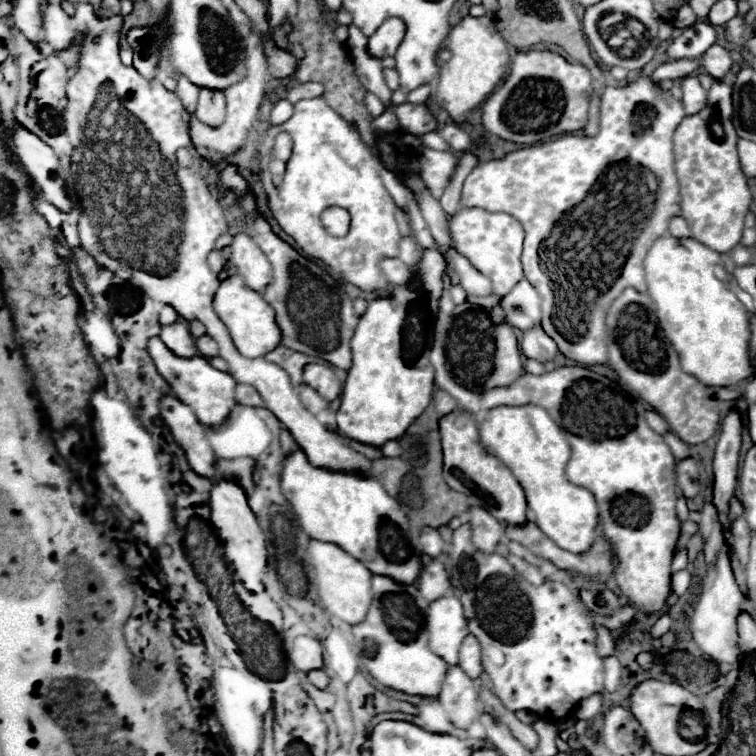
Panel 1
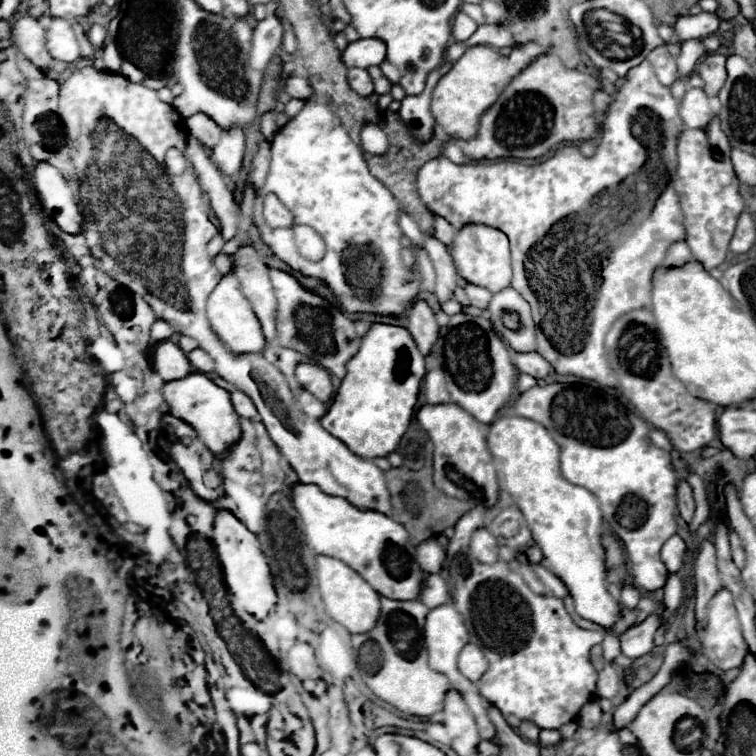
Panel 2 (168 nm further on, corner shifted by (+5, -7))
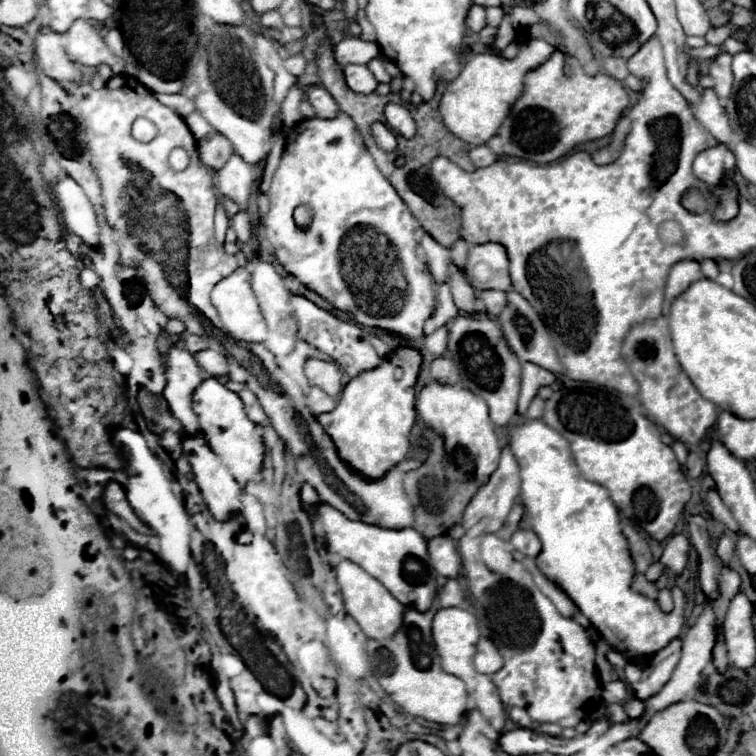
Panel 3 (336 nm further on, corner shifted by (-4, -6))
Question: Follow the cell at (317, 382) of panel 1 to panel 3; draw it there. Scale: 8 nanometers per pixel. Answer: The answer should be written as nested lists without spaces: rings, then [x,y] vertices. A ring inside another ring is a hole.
[[[308,360],[306,378],[310,384],[322,388],[330,396],[338,396],[342,392],[342,372],[330,360]]]

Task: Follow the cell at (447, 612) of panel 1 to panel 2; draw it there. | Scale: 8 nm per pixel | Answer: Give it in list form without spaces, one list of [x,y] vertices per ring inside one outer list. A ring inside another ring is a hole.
[[[453,605],[435,607],[435,609],[431,609],[429,615],[427,615],[427,623],[425,623],[425,631],[423,631],[423,633],[425,633],[425,647],[427,647],[427,653],[429,653],[429,665],[431,665],[431,669],[447,675],[447,679],[449,679],[451,685],[453,685],[453,689],[461,691],[461,695],[465,697],[467,705],[471,707],[471,711],[473,711],[473,715],[475,715],[475,721],[477,721],[477,727],[479,727],[479,737],[481,737],[481,739],[487,739],[487,741],[495,739],[495,727],[493,727],[493,723],[491,723],[489,717],[487,717],[487,701],[477,693],[475,685],[473,685],[469,679],[465,679],[465,677],[459,673],[459,669],[457,669],[457,655],[459,655],[459,651],[463,649],[463,645],[469,643],[467,627],[465,627],[461,615],[455,611]]]

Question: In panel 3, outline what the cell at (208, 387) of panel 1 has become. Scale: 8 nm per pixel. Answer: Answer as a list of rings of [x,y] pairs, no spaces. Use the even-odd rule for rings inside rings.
[[[208,378],[192,394],[192,406],[198,414],[200,432],[204,434],[208,446],[212,446],[212,452],[220,456],[222,462],[228,464],[246,482],[258,482],[264,460],[264,440],[260,434],[260,426],[246,416],[240,396],[230,392],[216,378]]]

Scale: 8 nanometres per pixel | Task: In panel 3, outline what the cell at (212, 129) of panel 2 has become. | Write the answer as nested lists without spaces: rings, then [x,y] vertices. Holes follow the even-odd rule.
[[[214,134],[208,138],[208,142],[198,142],[198,152],[200,160],[206,166],[210,166],[212,170],[220,170],[224,162],[228,162],[228,158],[234,154],[234,148],[222,134]]]

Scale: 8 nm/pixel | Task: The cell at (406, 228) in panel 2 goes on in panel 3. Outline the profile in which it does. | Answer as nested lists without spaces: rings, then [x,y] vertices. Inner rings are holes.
[[[426,234],[422,238],[422,248],[426,252],[426,258],[428,258],[428,268],[430,268],[430,274],[434,278],[434,282],[442,284],[446,282],[446,276],[448,276],[448,264],[450,264],[450,254],[448,254],[448,248],[440,246],[430,234]]]

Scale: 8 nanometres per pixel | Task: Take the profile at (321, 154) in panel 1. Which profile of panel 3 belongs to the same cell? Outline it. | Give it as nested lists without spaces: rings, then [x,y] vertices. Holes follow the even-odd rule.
[[[340,112],[332,120],[302,120],[290,130],[268,198],[270,212],[264,216],[262,224],[270,244],[274,246],[278,262],[286,272],[328,300],[334,308],[348,312],[360,326],[382,328],[392,336],[410,340],[422,336],[424,322],[436,310],[436,292],[426,264],[422,264],[416,256],[418,242],[414,232],[418,222],[392,184],[384,178],[384,174],[380,174],[348,114]],[[304,204],[314,212],[312,224],[306,232],[292,222],[294,208]]]

